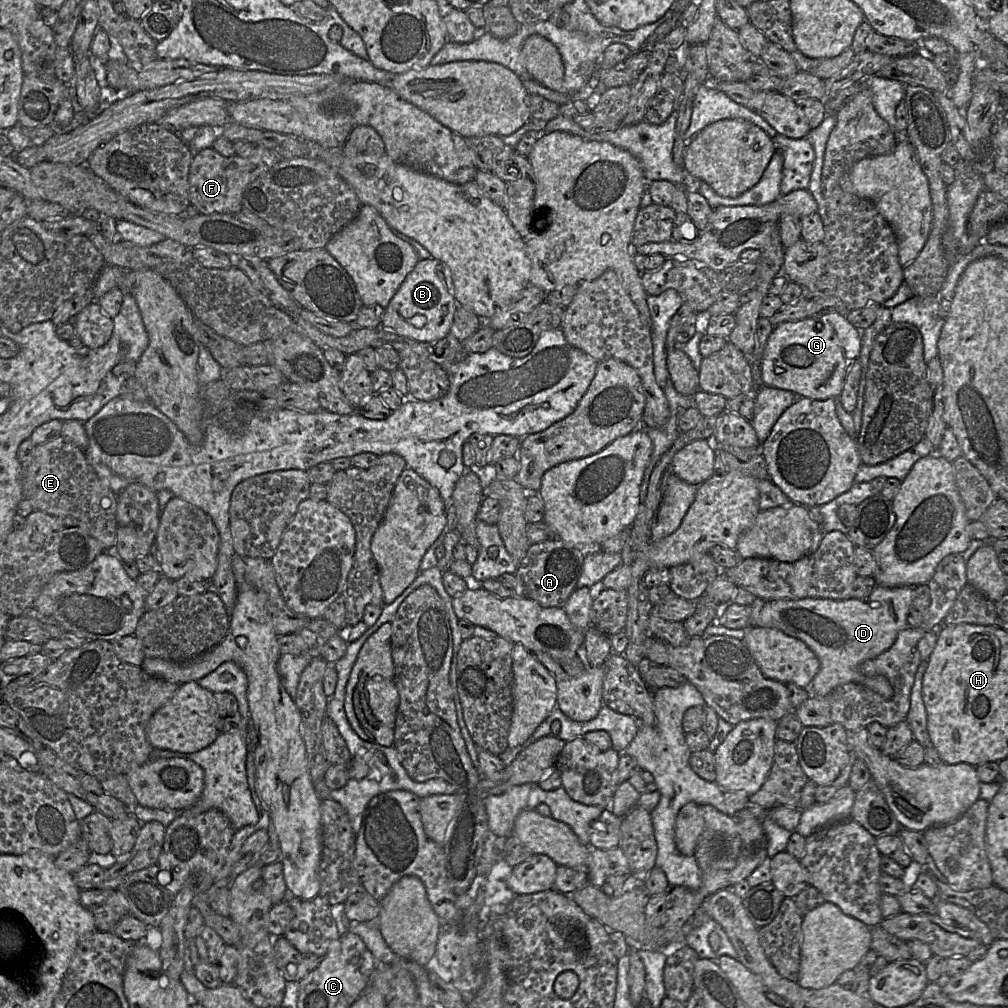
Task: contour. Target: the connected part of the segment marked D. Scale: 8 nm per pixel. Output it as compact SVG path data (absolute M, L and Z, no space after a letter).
M876 586L865 599L832 600L826 598L804 598L800 600L762 600L755 599L751 605L751 626L777 628L785 634L803 641L818 657L820 669L812 681L814 693L819 697L828 697L838 686L847 683L864 685L881 695L891 699L894 690L882 675L865 676L860 671L862 663L877 658L888 650L895 642L898 633L907 625L907 615L913 599L915 587L885 588Z

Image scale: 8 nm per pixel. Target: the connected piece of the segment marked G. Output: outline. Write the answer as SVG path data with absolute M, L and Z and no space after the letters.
M833 312L784 322L774 327L764 349L761 377L765 386L789 390L813 400L839 399L847 372L859 357L863 330Z

